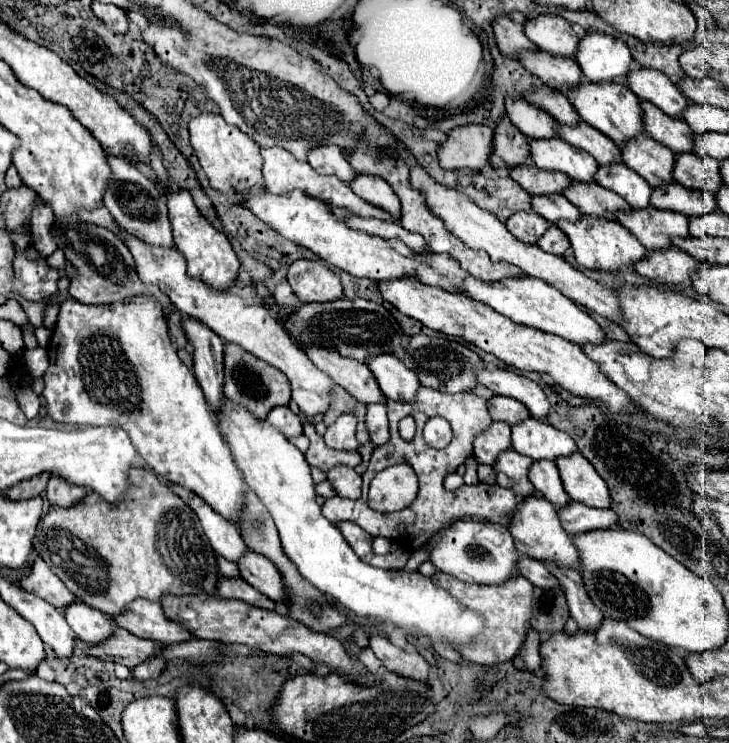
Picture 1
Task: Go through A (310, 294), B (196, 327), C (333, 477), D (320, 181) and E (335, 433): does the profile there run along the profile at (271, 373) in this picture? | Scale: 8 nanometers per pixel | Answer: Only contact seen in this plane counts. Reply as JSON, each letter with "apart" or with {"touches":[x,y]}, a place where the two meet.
{"A":"apart","B":{"touches":[223,371]},"C":"apart","D":"apart","E":"apart"}

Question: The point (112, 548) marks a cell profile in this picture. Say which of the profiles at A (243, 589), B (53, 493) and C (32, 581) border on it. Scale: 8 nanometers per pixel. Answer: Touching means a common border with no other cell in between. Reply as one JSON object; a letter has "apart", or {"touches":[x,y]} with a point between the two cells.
{"A":{"touches":[217,586]},"B":{"touches":[71,506]},"C":{"touches":[56,575]}}

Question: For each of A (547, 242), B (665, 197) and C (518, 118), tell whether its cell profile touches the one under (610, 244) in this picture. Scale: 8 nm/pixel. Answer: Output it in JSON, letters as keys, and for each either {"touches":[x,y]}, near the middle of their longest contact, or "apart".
{"A":{"touches":[565,235]},"B":"apart","C":"apart"}

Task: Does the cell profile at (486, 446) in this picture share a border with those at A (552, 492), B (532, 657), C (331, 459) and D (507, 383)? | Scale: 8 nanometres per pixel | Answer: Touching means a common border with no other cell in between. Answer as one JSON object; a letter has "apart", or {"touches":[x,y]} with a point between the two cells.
{"A":"apart","B":"apart","C":"apart","D":"apart"}

